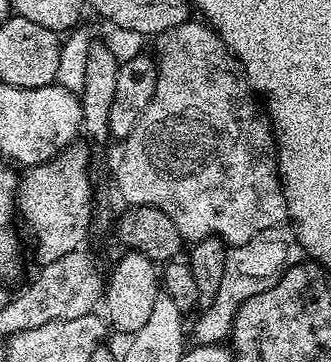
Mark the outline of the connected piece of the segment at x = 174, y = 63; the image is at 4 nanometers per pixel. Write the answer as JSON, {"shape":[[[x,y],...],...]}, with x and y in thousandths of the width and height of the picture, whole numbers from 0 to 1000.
{"shape":[[[610,58],[532,69],[474,99],[471,119],[477,119],[477,152],[471,149],[477,210],[468,257],[393,376],[366,398],[369,431],[356,439],[356,528],[369,536],[372,555],[381,566],[468,572],[483,577],[483,588],[508,588],[520,622],[532,622],[532,633],[562,666],[650,657],[686,677],[716,677],[761,666],[761,655],[773,655],[773,644],[798,644],[798,633],[855,624],[870,605],[864,533],[852,522],[852,494],[840,486],[840,412],[828,403],[828,362],[816,351],[816,329],[795,287],[773,271],[767,243],[755,238],[731,196],[719,155],[704,152],[677,124],[671,105]]]}

